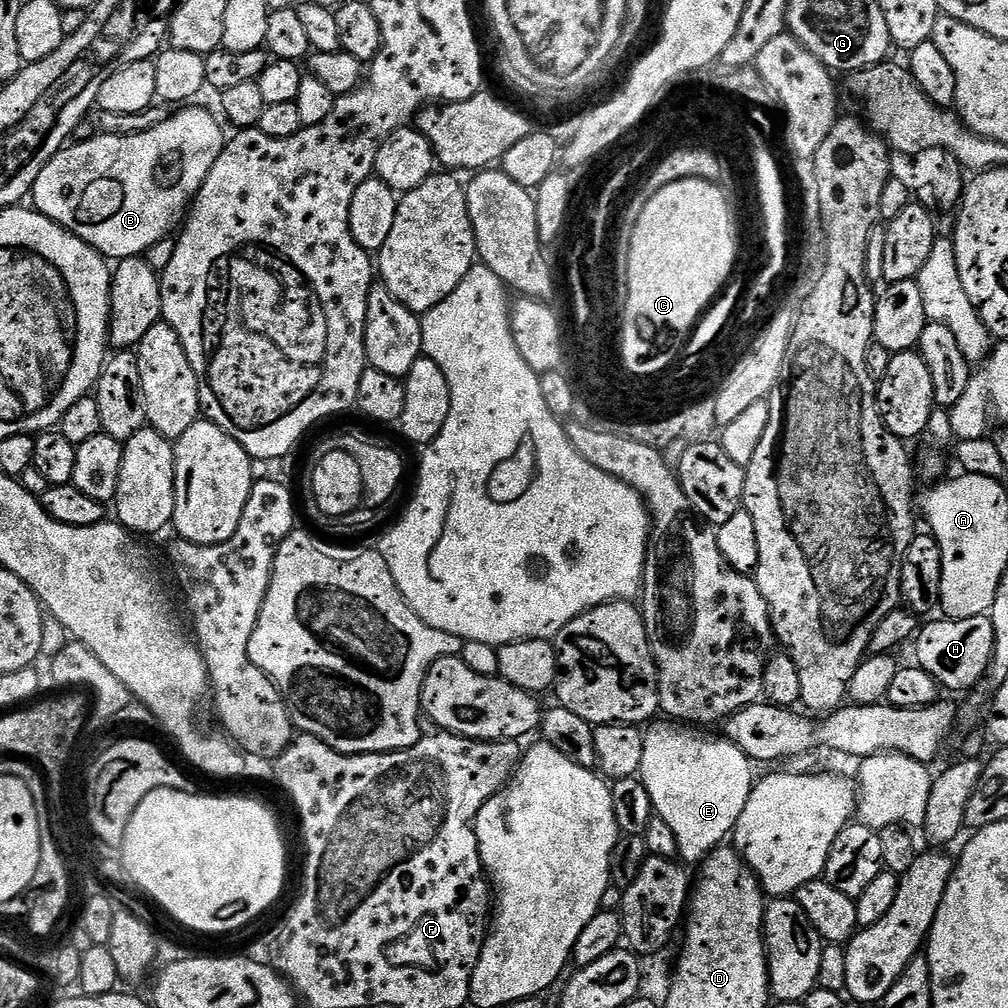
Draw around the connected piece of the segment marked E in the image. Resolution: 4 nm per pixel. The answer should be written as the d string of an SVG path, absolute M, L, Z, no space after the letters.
M680 722L664 723L668 724L653 723L644 732L644 753L638 776L644 781L650 794L655 815L662 817L669 824L670 830L674 830L674 838L678 838L679 859L696 866L715 848L721 847L727 841L724 840L727 836L729 839L735 833L738 818L742 818L742 810L746 810L746 802L752 793L754 764L730 739L721 738L719 735L707 736L704 733L707 731L696 726L685 726Z

